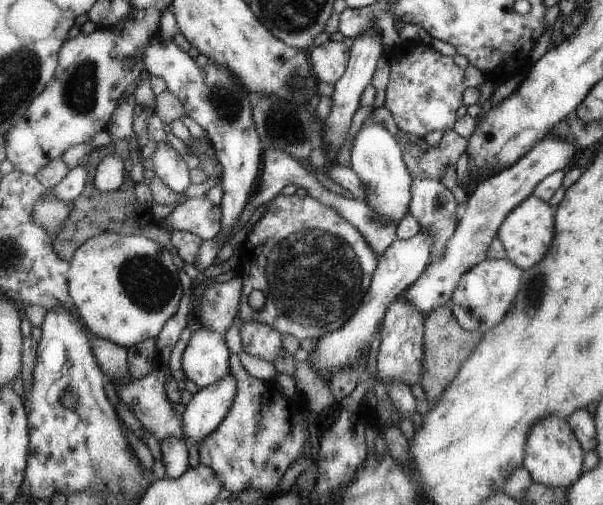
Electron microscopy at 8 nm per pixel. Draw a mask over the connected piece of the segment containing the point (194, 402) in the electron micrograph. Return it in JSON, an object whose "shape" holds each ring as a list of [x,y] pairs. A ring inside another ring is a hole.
{"shape":[[[228,376],[193,394],[182,419],[182,435],[187,444],[203,442],[219,428],[230,412],[236,392],[237,381]]]}

